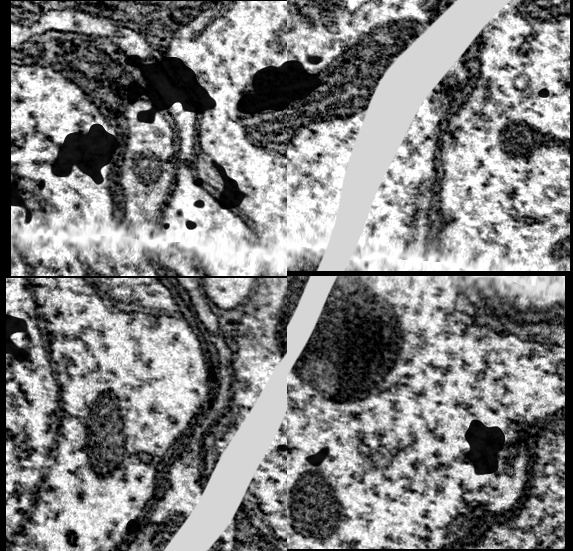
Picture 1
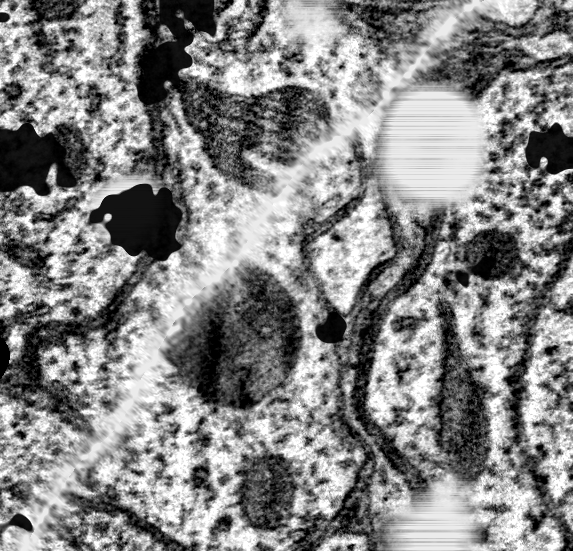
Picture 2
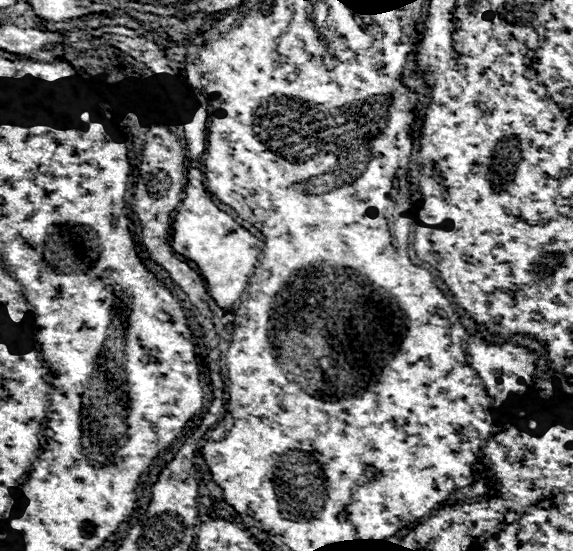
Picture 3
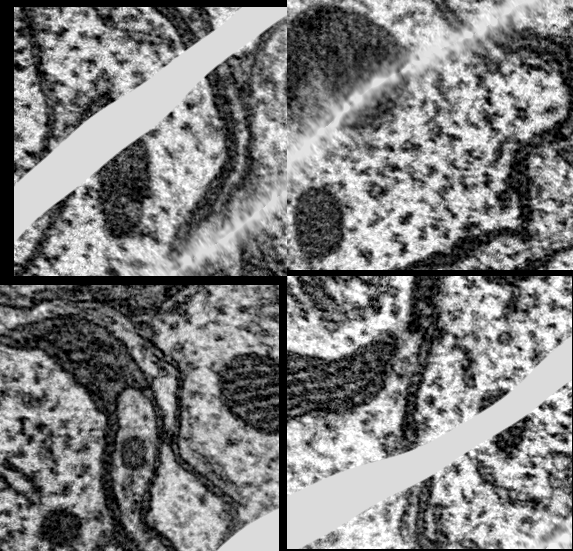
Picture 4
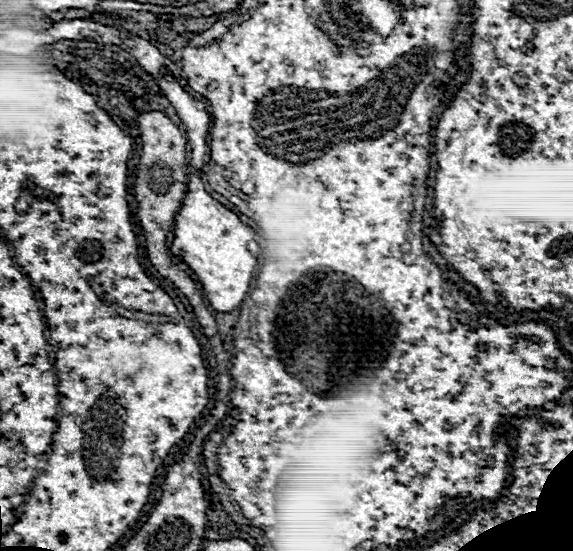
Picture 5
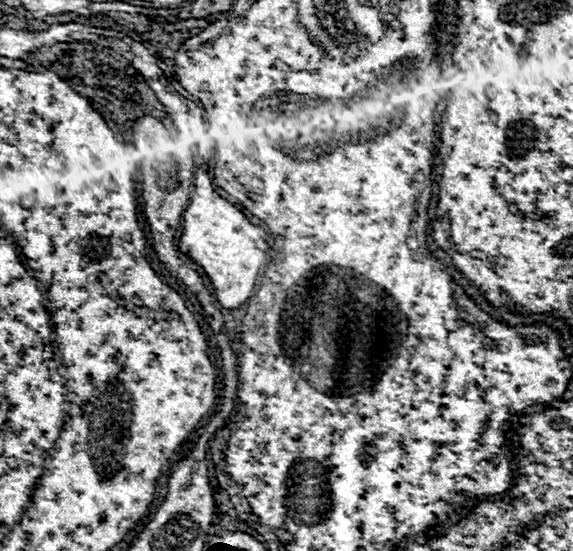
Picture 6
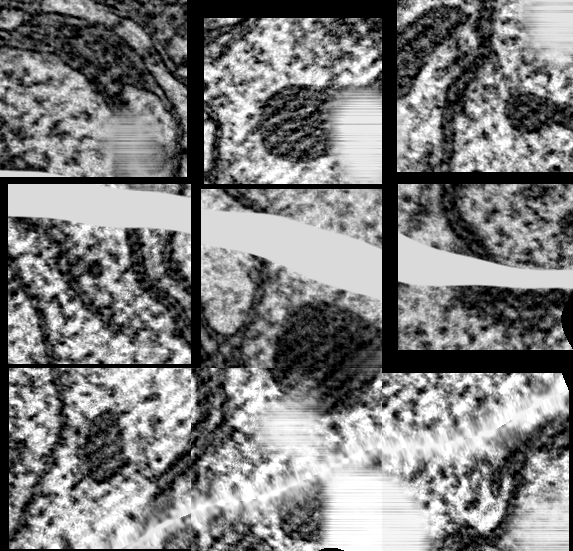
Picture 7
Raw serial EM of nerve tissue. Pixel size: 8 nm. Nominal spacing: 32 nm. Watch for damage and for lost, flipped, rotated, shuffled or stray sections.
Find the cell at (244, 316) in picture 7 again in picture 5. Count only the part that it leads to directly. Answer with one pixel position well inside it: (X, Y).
(210, 239)

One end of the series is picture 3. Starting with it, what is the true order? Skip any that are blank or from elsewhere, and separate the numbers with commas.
3, 2, 4, 6, 5, 1, 7

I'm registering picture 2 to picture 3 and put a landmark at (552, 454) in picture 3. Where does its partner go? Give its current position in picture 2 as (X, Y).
(25, 448)

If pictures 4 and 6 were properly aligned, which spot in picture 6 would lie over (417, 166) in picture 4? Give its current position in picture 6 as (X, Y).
(406, 434)

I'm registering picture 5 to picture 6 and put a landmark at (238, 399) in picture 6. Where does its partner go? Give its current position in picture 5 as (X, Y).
(231, 401)

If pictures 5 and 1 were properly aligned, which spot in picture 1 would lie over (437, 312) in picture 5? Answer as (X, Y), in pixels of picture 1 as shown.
(447, 316)

